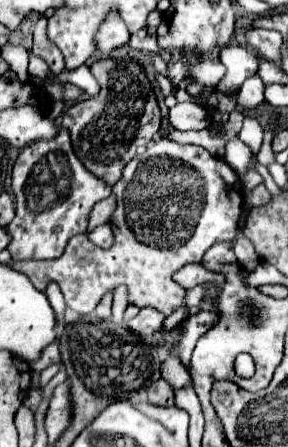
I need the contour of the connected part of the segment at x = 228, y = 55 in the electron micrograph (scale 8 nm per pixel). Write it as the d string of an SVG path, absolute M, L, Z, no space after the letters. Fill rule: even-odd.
M223 45L219 51L219 59L226 67L226 73L217 85L217 90L225 95L234 93L249 75L257 73L257 59L241 45Z

